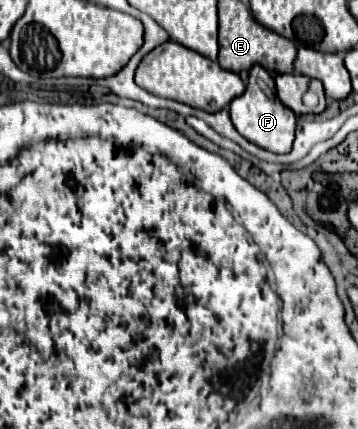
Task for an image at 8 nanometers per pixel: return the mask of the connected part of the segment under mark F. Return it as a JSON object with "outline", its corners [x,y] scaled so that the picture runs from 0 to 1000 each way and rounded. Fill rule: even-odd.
{"outline":[[[715,149],[701,159],[701,168],[709,168],[715,186],[696,186],[684,214],[673,224],[651,228],[651,238],[640,242],[640,252],[645,252],[645,284],[668,303],[673,317],[684,317],[690,326],[712,331],[718,340],[729,340],[740,350],[757,350],[768,359],[802,359],[802,354],[813,354],[813,340],[818,340],[818,326],[824,326],[830,270],[802,247],[791,247],[779,233],[768,233],[768,238],[751,233],[735,219],[735,210],[718,200],[737,198],[743,217],[757,217],[751,198],[760,203],[765,186],[740,159]]]}

